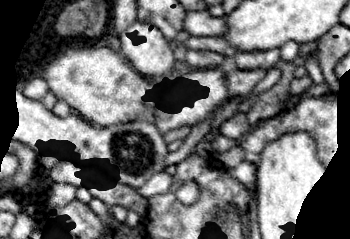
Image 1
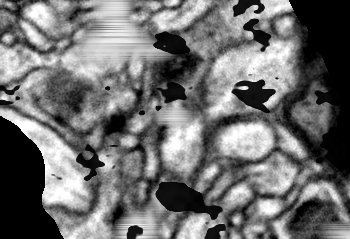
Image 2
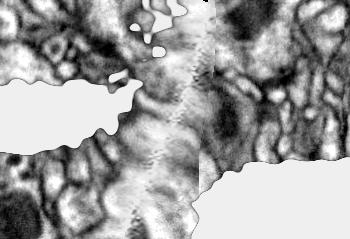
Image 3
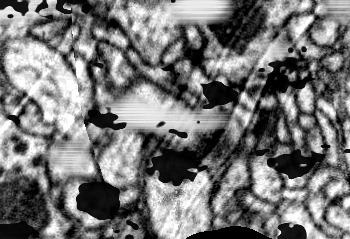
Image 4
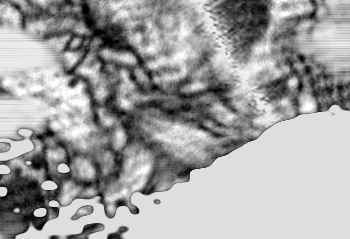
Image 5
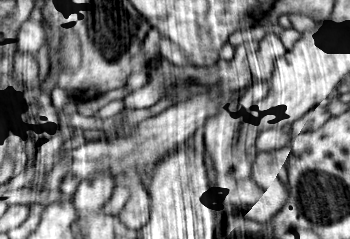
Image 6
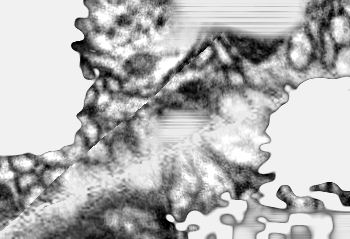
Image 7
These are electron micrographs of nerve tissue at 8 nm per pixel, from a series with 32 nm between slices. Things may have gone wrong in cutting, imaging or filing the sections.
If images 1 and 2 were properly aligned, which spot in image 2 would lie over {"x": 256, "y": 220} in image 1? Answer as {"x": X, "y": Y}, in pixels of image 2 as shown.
{"x": 46, "y": 123}

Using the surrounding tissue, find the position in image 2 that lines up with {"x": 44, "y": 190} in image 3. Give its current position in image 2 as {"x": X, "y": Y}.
{"x": 275, "y": 213}

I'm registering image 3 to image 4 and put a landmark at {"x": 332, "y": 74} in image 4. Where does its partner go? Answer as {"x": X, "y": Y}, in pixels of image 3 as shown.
{"x": 345, "y": 66}

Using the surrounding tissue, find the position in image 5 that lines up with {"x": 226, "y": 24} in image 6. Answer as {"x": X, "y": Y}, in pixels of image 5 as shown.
{"x": 139, "y": 43}

